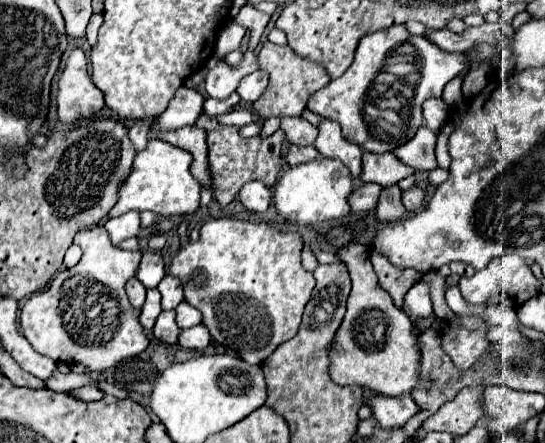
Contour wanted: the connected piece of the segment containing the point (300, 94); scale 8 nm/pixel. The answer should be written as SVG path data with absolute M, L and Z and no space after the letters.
M265 41L261 51L259 51L259 69L269 73L267 91L263 93L263 97L257 99L257 103L253 103L253 111L261 119L267 119L267 117L273 117L273 115L275 117L301 115L301 111L307 105L307 99L331 81L327 71L321 65L309 63L309 59L301 59L289 47L279 47L279 45L273 45L271 41Z

